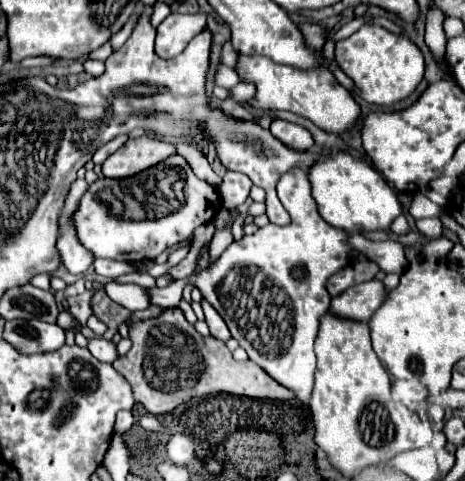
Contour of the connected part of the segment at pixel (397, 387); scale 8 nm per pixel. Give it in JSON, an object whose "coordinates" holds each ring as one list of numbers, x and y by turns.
{"coordinates":[[395,380,391,384,391,388,393,388,393,398,403,404,415,404,415,402,423,402,427,398,427,392,415,382]]}

